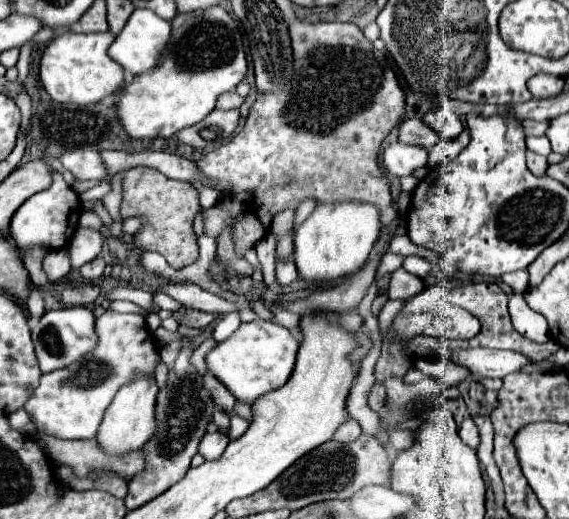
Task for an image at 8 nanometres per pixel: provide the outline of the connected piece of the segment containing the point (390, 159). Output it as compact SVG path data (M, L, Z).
M396 141L382 151L382 163L388 175L400 179L412 175L414 169L424 167L428 163L428 151L422 147L410 147Z

